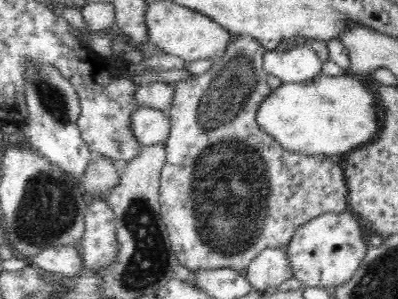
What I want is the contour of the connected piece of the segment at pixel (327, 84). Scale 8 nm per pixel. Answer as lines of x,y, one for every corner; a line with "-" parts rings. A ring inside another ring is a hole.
349,72
344,76
324,76
320,74
310,81
282,83
260,104
256,112
258,128
274,137
288,151
298,151
306,155
334,155
336,158
366,146
379,135
380,105
363,77

